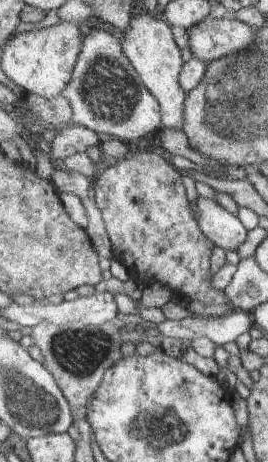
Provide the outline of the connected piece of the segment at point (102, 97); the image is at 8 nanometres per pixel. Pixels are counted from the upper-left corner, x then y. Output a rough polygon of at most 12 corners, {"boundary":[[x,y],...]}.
{"boundary":[[110,32],[85,36],[62,94],[74,124],[128,144],[161,107]]}

